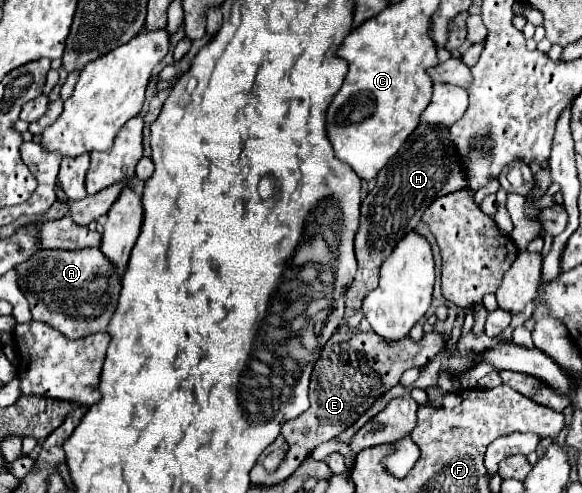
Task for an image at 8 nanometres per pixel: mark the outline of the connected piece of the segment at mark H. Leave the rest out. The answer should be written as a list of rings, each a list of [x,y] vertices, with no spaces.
[[[419,123],[399,153],[379,171],[375,187],[361,203],[361,225],[355,235],[355,257],[359,271],[345,293],[345,303],[349,309],[361,309],[365,295],[379,285],[379,267],[387,257],[387,251],[391,251],[391,247],[407,231],[415,229],[425,207],[429,207],[437,197],[449,195],[451,191],[459,191],[463,187],[463,171],[459,167],[459,155],[455,147],[451,147],[449,129]]]

